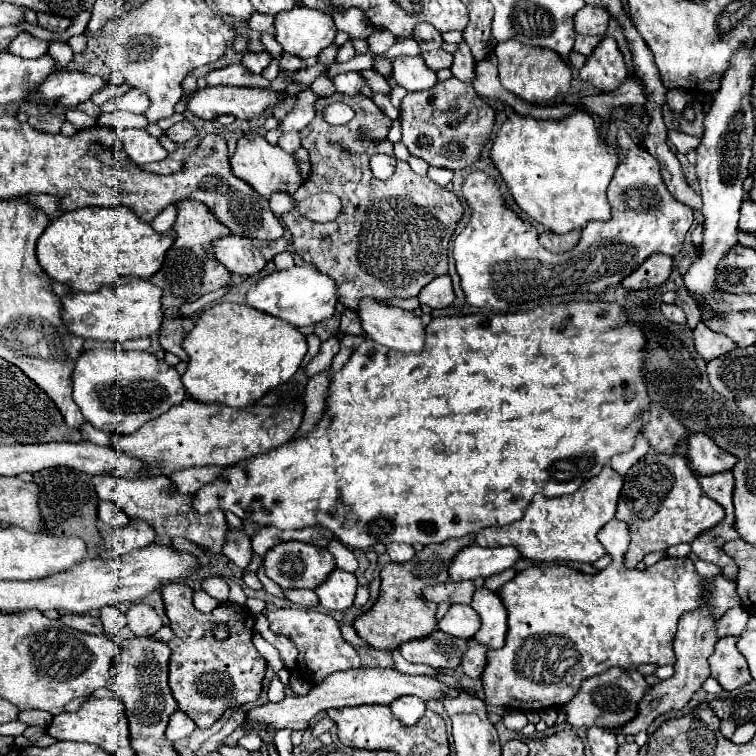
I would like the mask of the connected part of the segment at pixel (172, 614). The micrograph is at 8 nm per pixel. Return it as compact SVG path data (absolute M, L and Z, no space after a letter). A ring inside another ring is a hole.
M166 584L162 598L174 630L174 638L168 642L172 650L168 680L178 710L186 712L200 728L210 728L228 708L258 700L266 662L252 644L254 614L234 602L220 604L214 614L202 614L194 608L194 590L186 584ZM218 622L230 626L230 638L224 642L212 638L212 626Z

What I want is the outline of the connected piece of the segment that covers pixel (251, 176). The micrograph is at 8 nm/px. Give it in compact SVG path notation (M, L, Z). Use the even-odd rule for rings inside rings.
M246 134L238 140L236 152L230 158L230 166L232 166L232 172L238 178L248 182L266 200L270 200L278 192L294 194L300 188L300 184L304 182L302 176L300 176L300 168L296 166L292 156L288 152L284 152L280 146L268 144L266 138L260 136L260 134Z

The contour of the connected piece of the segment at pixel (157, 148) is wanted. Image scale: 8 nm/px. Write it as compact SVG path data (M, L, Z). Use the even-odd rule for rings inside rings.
M140 128L120 130L120 140L124 144L128 158L134 164L158 162L168 156L168 152L158 144L158 140L154 136L150 136L146 130L140 130Z

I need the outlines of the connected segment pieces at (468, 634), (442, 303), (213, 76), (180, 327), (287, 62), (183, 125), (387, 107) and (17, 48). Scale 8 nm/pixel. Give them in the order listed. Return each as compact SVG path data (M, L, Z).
M452 604L450 610L446 612L446 616L438 622L438 628L450 636L470 640L480 628L480 618L476 616L476 612L470 606Z
M438 276L436 280L432 280L432 284L428 284L424 290L420 290L418 300L422 306L430 306L430 308L450 306L454 300L450 276Z
M230 64L220 70L212 70L206 76L208 86L250 86L250 88L270 88L264 76L248 72L242 64Z
M176 318L176 320L164 320L160 328L160 346L166 352L176 354L180 360L188 362L188 354L182 348L184 336L194 328L194 322L188 318Z
M284 54L284 64L280 64L280 70L282 72L296 72L300 68L306 68L306 64L300 58L290 56L290 54Z
M182 120L182 122L176 122L172 128L168 128L164 134L176 144L184 144L186 140L190 140L196 134L196 128L188 120Z
M374 92L372 94L372 100L374 100L374 104L390 118L390 120L396 120L398 118L398 110L392 106L392 102L390 102L390 94L382 94L382 92Z
M18 34L8 48L12 54L20 58L40 58L48 52L48 42L34 38L32 34Z

